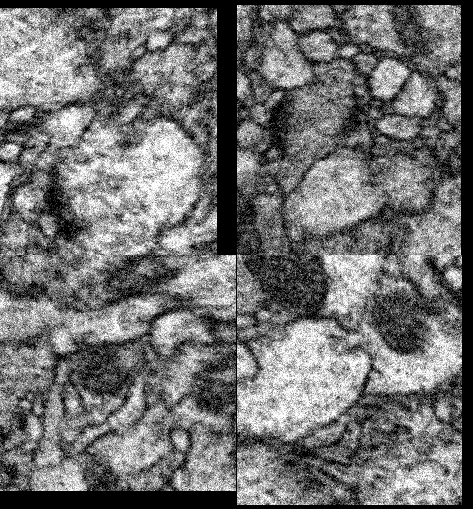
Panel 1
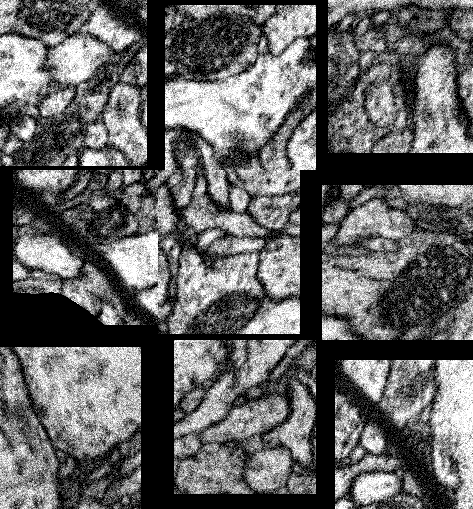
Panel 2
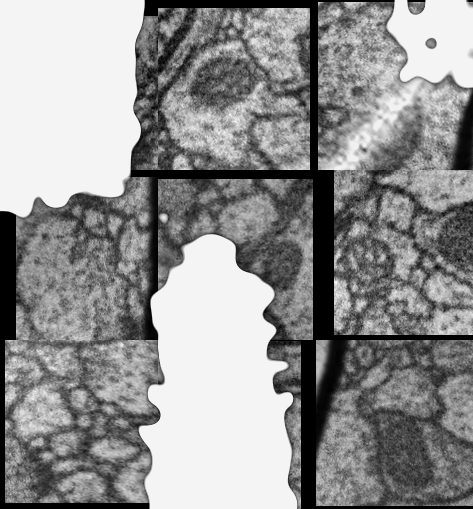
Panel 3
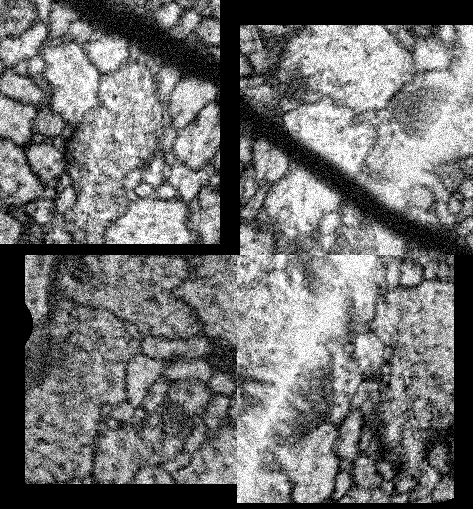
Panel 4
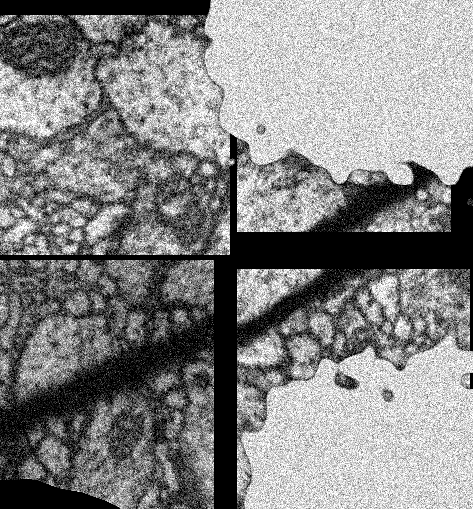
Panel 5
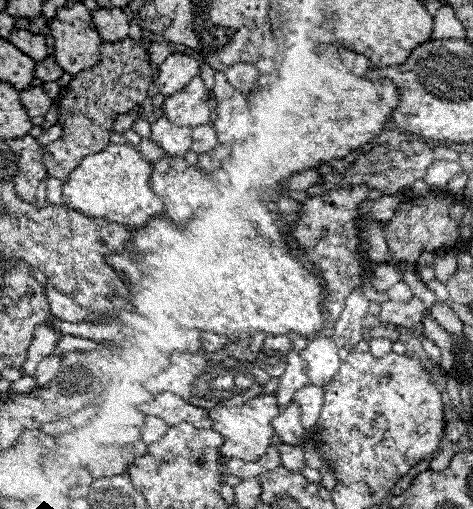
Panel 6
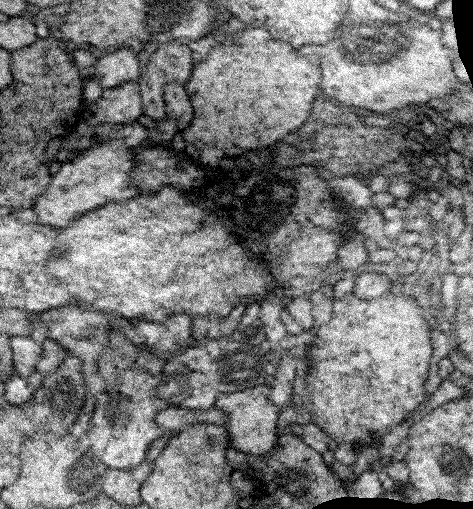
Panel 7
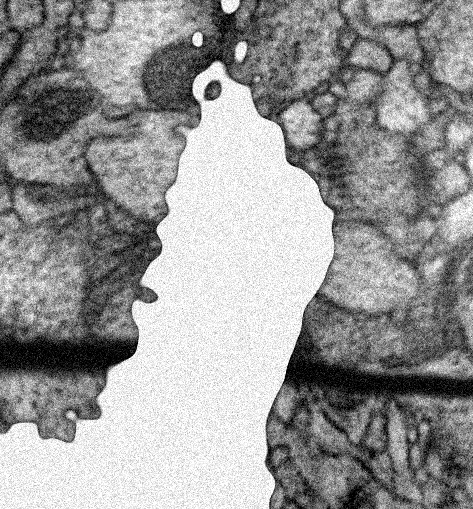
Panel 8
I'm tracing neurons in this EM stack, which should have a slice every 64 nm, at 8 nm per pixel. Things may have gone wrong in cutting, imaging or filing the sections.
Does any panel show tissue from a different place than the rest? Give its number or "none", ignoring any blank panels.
2

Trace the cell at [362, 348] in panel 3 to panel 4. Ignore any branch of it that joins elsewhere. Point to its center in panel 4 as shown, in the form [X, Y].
[244, 191]

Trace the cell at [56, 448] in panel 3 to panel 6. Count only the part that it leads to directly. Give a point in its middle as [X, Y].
[47, 70]

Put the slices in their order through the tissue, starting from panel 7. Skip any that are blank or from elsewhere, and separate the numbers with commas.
7, 5, 4, 6, 1, 8, 3

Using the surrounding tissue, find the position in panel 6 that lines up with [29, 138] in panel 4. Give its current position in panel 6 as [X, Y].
[24, 81]

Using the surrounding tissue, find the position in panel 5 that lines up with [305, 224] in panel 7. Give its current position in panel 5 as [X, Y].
[148, 245]

